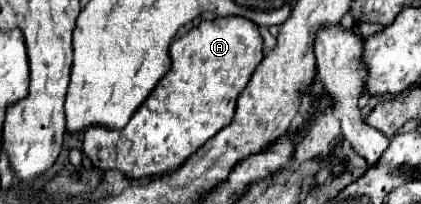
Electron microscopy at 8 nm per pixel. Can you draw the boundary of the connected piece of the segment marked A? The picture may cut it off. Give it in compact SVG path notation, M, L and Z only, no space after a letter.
M243 16L203 20L199 26L195 26L169 46L169 56L169 72L157 82L153 92L135 110L125 128L111 130L105 126L91 126L85 130L83 152L89 156L93 166L99 166L103 170L121 170L133 180L153 174L165 174L179 168L193 152L197 152L211 136L215 136L233 120L237 98L251 80L255 66L259 66L259 62L263 60L263 38L259 26Z

